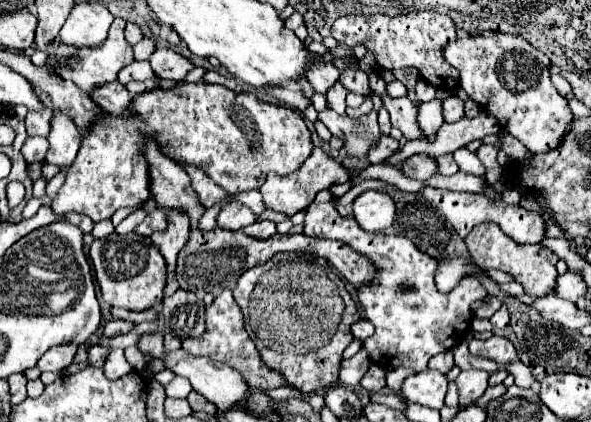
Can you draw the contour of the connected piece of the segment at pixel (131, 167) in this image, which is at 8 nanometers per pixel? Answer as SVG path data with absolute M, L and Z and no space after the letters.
M175 82L171 88L153 88L145 90L143 94L137 94L131 100L129 114L113 116L113 114L99 114L89 126L89 130L83 132L79 154L67 170L65 184L59 190L59 196L53 200L53 212L65 214L65 212L81 212L87 214L93 222L111 218L117 208L129 206L143 206L149 202L151 196L151 176L149 176L149 162L143 156L145 142L155 140L161 154L165 154L169 160L173 160L179 166L197 166L201 168L215 184L219 184L229 194L241 194L249 190L259 190L259 186L265 182L269 172L275 172L279 176L287 176L297 172L303 162L311 156L313 142L311 132L305 126L303 118L293 112L291 108L273 106L269 102L259 100L255 94L233 94L225 86L207 84L207 82Z

